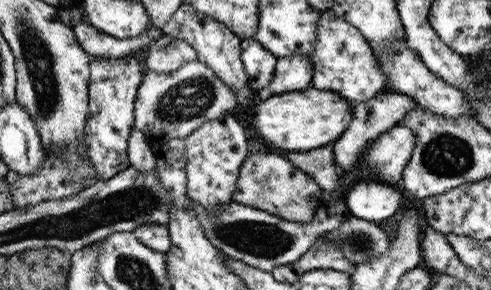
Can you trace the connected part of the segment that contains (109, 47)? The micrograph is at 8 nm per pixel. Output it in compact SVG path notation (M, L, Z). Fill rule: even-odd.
M89 23L77 24L72 27L82 48L93 57L122 58L135 54L136 50L146 49L164 36L161 28L150 26L140 35L125 40L116 39L107 33L102 33L97 27Z

